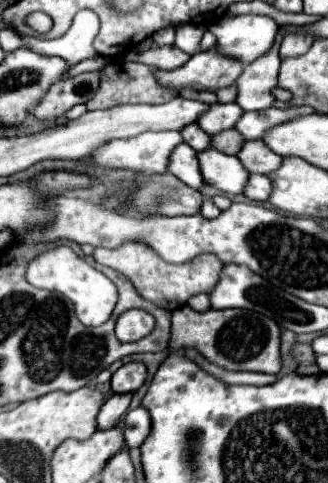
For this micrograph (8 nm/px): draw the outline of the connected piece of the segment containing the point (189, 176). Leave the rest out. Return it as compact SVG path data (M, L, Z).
M179 144L169 162L169 172L175 174L185 184L193 186L195 190L201 190L205 186L205 180L201 178L201 168L197 162L197 152L189 144Z

